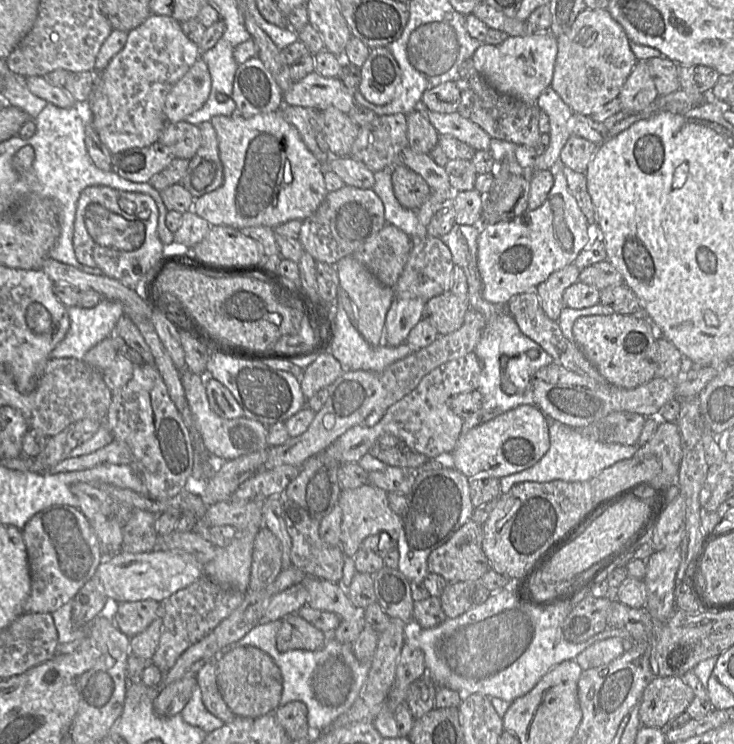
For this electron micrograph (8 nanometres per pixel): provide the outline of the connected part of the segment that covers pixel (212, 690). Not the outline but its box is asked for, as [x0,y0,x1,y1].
[196,660,236,723]

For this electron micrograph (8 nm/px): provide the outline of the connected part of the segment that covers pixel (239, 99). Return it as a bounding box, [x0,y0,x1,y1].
[233,57,283,118]

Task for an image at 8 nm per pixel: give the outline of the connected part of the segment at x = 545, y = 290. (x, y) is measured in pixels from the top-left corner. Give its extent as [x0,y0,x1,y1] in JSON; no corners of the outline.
[536,263,580,320]

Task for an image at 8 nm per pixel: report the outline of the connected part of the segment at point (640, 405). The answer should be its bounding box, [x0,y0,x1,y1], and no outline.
[531,362,676,428]

